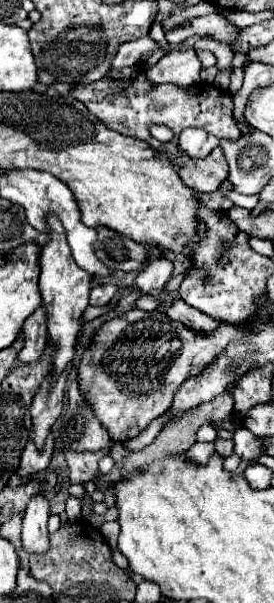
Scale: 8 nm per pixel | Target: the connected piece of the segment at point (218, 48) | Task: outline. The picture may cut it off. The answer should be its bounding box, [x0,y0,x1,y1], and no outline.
[195,37,233,70]

